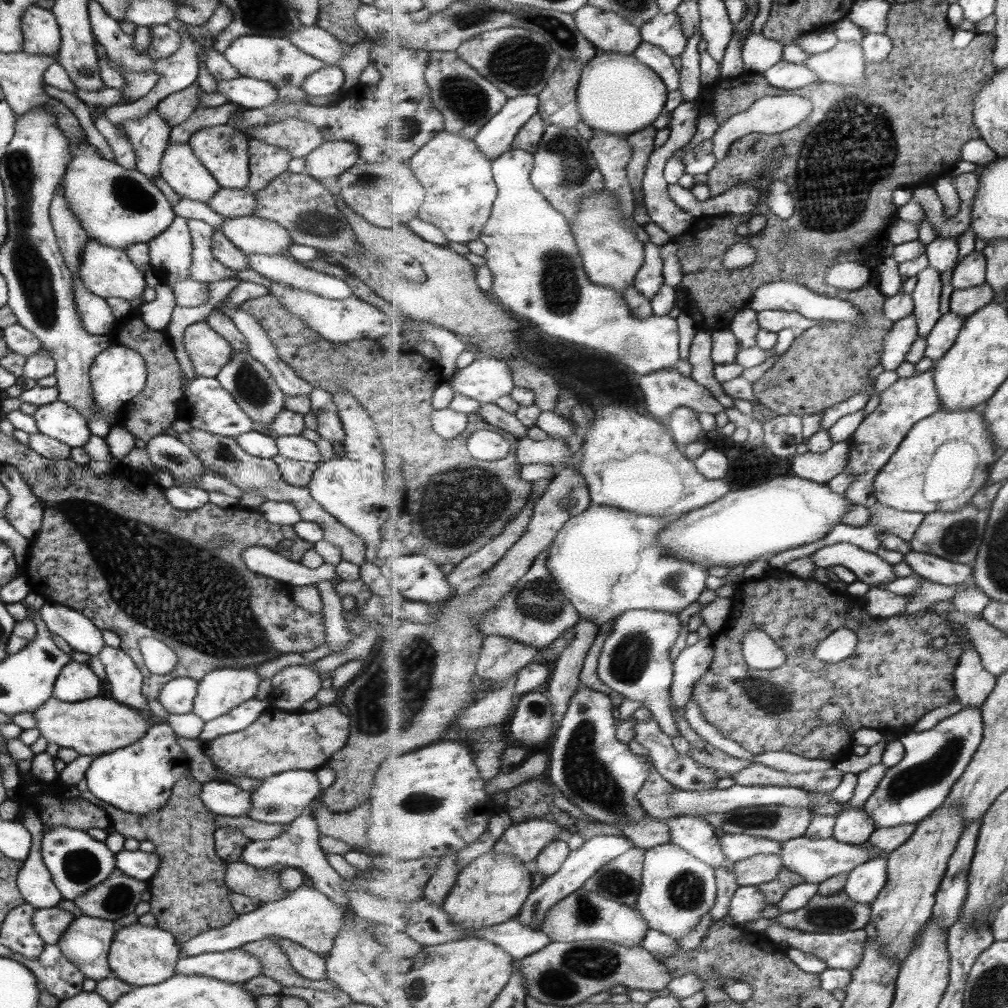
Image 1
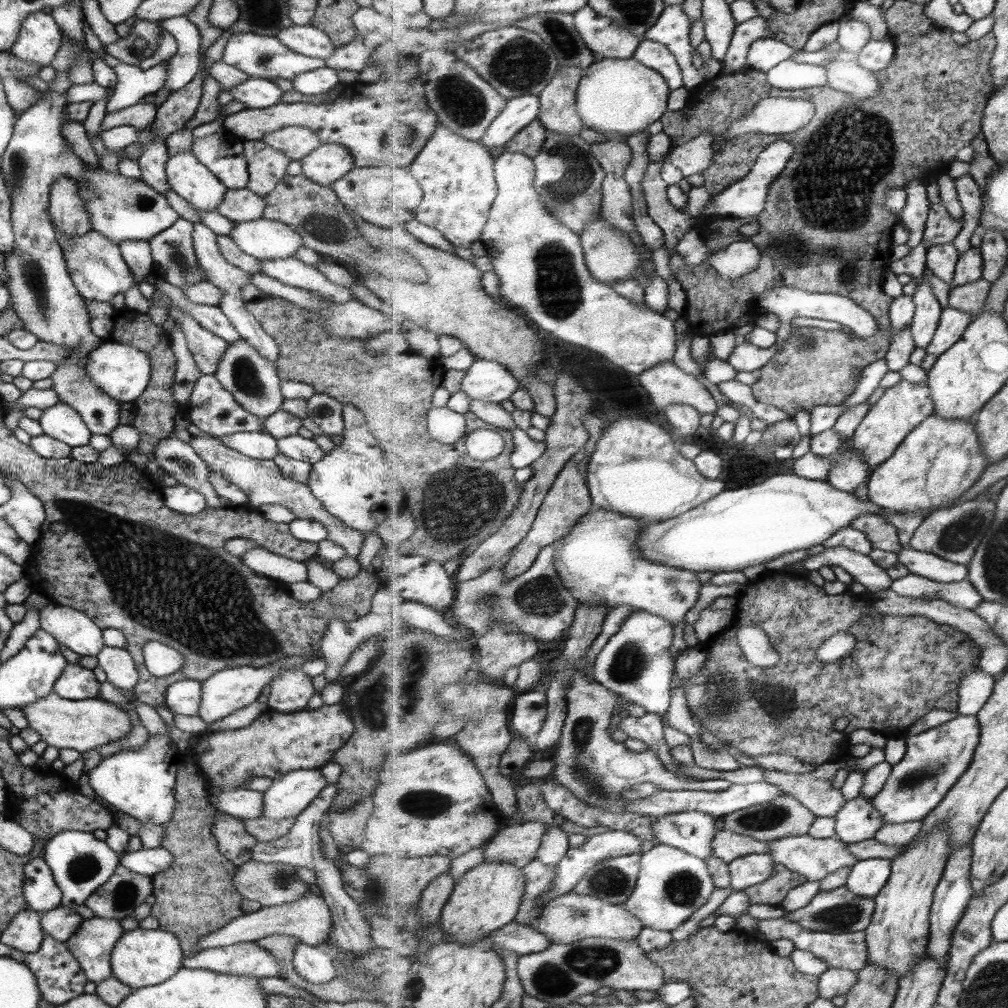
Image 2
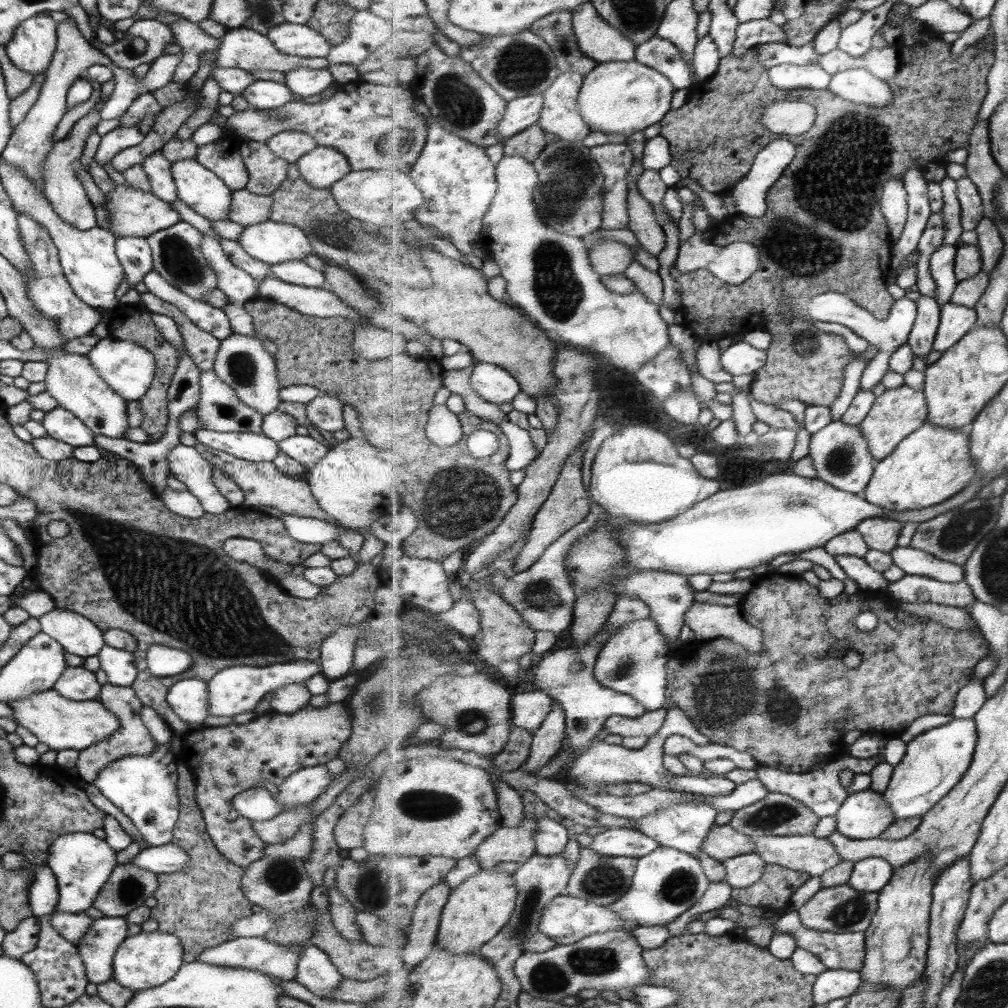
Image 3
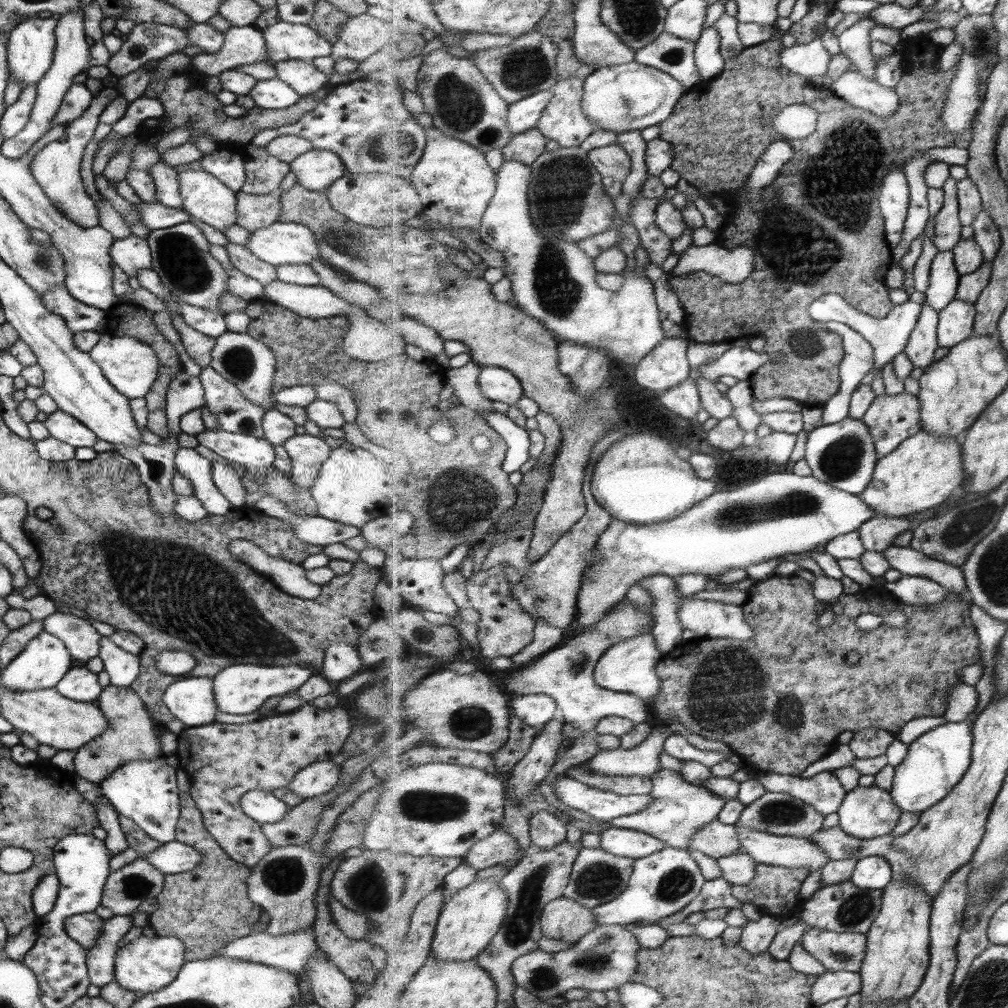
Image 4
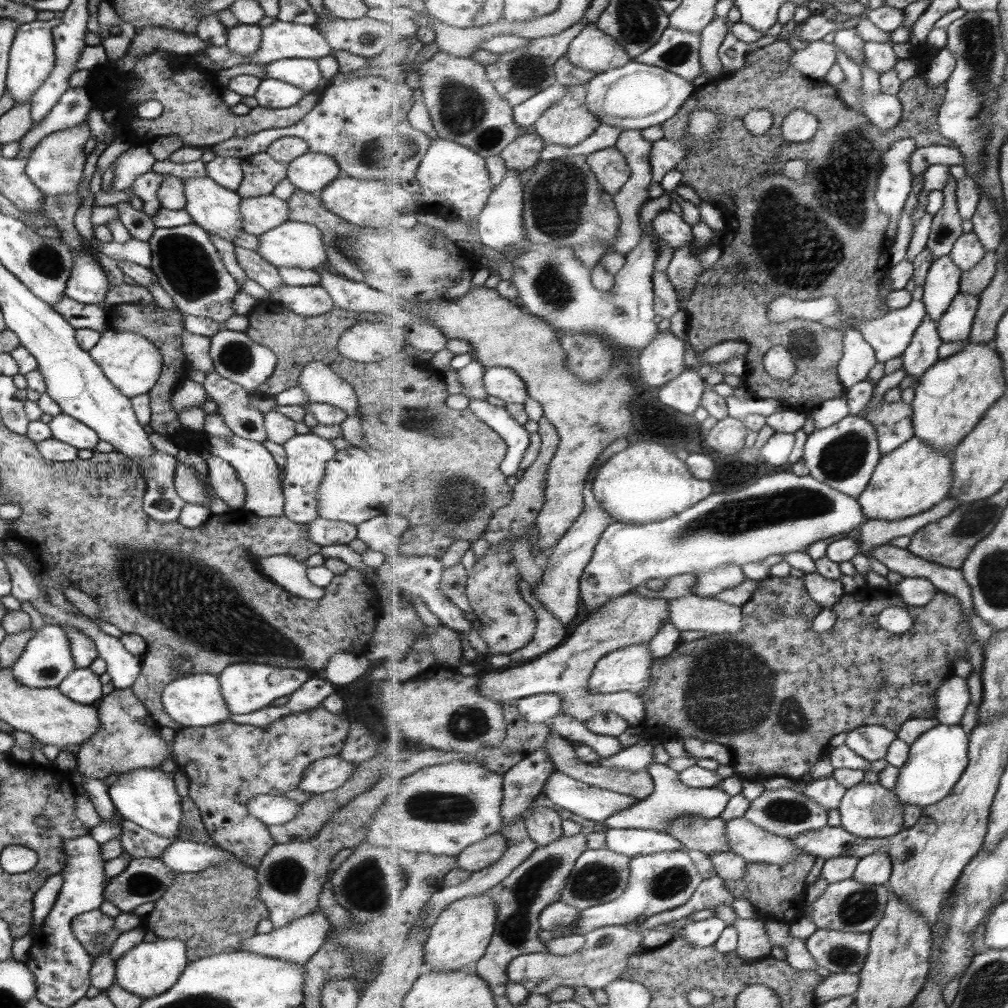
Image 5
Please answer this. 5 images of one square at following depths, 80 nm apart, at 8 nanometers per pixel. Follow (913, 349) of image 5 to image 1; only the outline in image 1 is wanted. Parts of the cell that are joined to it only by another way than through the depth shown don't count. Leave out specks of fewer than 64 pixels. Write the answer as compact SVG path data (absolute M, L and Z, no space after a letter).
M927 266L917 277L916 287L912 292L915 303L914 315L917 317L919 337L926 340L943 315L940 307L944 284L942 273L937 268Z

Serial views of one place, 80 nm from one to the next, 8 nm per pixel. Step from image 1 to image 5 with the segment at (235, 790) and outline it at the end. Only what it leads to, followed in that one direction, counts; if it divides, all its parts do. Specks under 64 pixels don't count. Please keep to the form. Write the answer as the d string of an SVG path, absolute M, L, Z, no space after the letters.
M258 794L247 801L251 816L267 827L290 822L299 812L300 804L282 795Z

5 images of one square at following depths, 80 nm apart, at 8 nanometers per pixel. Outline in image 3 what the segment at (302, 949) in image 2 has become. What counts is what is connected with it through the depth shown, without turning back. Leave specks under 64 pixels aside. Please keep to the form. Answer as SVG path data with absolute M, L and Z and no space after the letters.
M305 944L296 966L295 982L304 986L321 1000L332 1000L342 976L331 964L329 957L316 946Z

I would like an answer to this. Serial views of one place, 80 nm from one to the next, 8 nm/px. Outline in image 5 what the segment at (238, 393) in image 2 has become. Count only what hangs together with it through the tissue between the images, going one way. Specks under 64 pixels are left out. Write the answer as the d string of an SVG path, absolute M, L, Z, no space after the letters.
M219 328L218 332L215 332L208 340L208 355L211 357L215 372L219 376L241 386L249 396L255 394L261 395L257 392L257 388L271 376L276 363L276 356L268 348L253 343L243 332L233 332L225 328Z

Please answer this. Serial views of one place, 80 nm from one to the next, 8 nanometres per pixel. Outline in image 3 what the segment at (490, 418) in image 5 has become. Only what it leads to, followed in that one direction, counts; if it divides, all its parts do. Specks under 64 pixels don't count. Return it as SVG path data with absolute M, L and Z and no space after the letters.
M501 421L499 428L510 440L510 455L506 465L511 471L526 469L539 456L527 430L511 421Z

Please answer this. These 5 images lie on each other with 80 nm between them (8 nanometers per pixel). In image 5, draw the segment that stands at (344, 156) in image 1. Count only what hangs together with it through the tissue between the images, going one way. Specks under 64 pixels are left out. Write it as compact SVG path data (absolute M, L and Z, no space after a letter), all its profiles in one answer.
M307 152L286 164L286 179L294 189L318 195L341 174L335 161L318 152Z

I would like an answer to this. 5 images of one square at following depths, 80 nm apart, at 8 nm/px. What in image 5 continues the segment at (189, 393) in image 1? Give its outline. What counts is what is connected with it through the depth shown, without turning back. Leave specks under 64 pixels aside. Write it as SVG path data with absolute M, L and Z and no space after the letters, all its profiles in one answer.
M214 371L205 372L202 387L217 404L216 412L232 434L253 442L266 439L263 414L248 406L249 395L241 386Z

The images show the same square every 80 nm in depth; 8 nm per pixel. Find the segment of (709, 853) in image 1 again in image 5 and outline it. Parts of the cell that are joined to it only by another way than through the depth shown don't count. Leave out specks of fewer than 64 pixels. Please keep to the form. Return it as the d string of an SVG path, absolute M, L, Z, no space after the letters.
M651 763L648 771L654 778L653 794L649 798L635 803L629 810L617 812L615 816L611 816L603 825L605 829L610 831L631 827L670 834L675 821L682 819L683 816L699 816L705 820L721 817L732 797L724 793L719 787L691 788L680 779L680 772L675 772L666 764Z

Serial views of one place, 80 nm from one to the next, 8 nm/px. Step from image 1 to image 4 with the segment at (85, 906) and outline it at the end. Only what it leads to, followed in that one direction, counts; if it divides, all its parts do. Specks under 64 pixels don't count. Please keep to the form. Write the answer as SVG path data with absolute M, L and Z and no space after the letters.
M143 857L107 876L100 905L114 915L132 915L136 906L162 891L165 875Z

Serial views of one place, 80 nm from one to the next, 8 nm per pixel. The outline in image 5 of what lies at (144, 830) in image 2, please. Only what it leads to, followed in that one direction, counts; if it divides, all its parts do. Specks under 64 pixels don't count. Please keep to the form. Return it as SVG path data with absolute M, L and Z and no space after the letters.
M159 767L136 768L121 773L120 779L108 787L112 805L119 816L159 836L176 837L182 813L182 798L173 785L173 773L163 773Z

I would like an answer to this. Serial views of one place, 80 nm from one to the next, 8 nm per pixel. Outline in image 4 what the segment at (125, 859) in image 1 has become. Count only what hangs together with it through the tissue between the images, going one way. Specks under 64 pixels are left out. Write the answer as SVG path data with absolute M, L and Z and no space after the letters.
M173 839L143 858L147 859L147 862L159 872L169 876L197 868L202 861L202 852L191 845Z

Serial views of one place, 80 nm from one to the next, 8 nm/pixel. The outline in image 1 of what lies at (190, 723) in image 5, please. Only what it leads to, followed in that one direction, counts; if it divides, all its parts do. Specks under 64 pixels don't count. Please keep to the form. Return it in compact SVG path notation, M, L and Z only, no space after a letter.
M189 678L169 680L159 691L158 700L168 714L187 714L192 712L198 683Z

